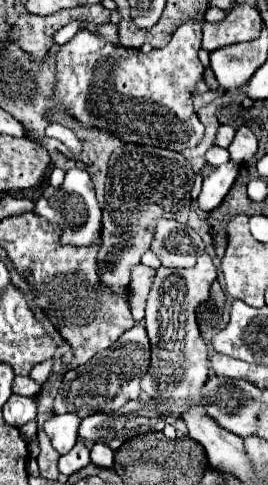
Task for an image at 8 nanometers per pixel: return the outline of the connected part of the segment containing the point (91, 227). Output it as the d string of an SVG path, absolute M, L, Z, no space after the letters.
M80 167L70 169L60 187L48 187L44 191L44 195L38 199L34 213L48 219L48 221L56 221L64 229L62 241L68 243L68 245L76 245L76 247L78 245L80 247L92 245L92 241L100 233L100 215L102 213L100 213L100 207L98 207L98 201L96 201L94 185L92 185L88 171L80 169Z

